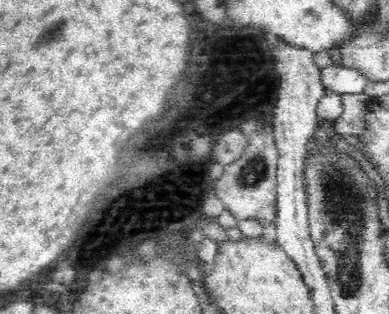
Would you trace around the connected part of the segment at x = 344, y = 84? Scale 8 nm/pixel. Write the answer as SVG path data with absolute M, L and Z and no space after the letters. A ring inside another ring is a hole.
M342 65L326 66L321 70L321 82L327 91L337 94L363 94L367 77L362 72Z

